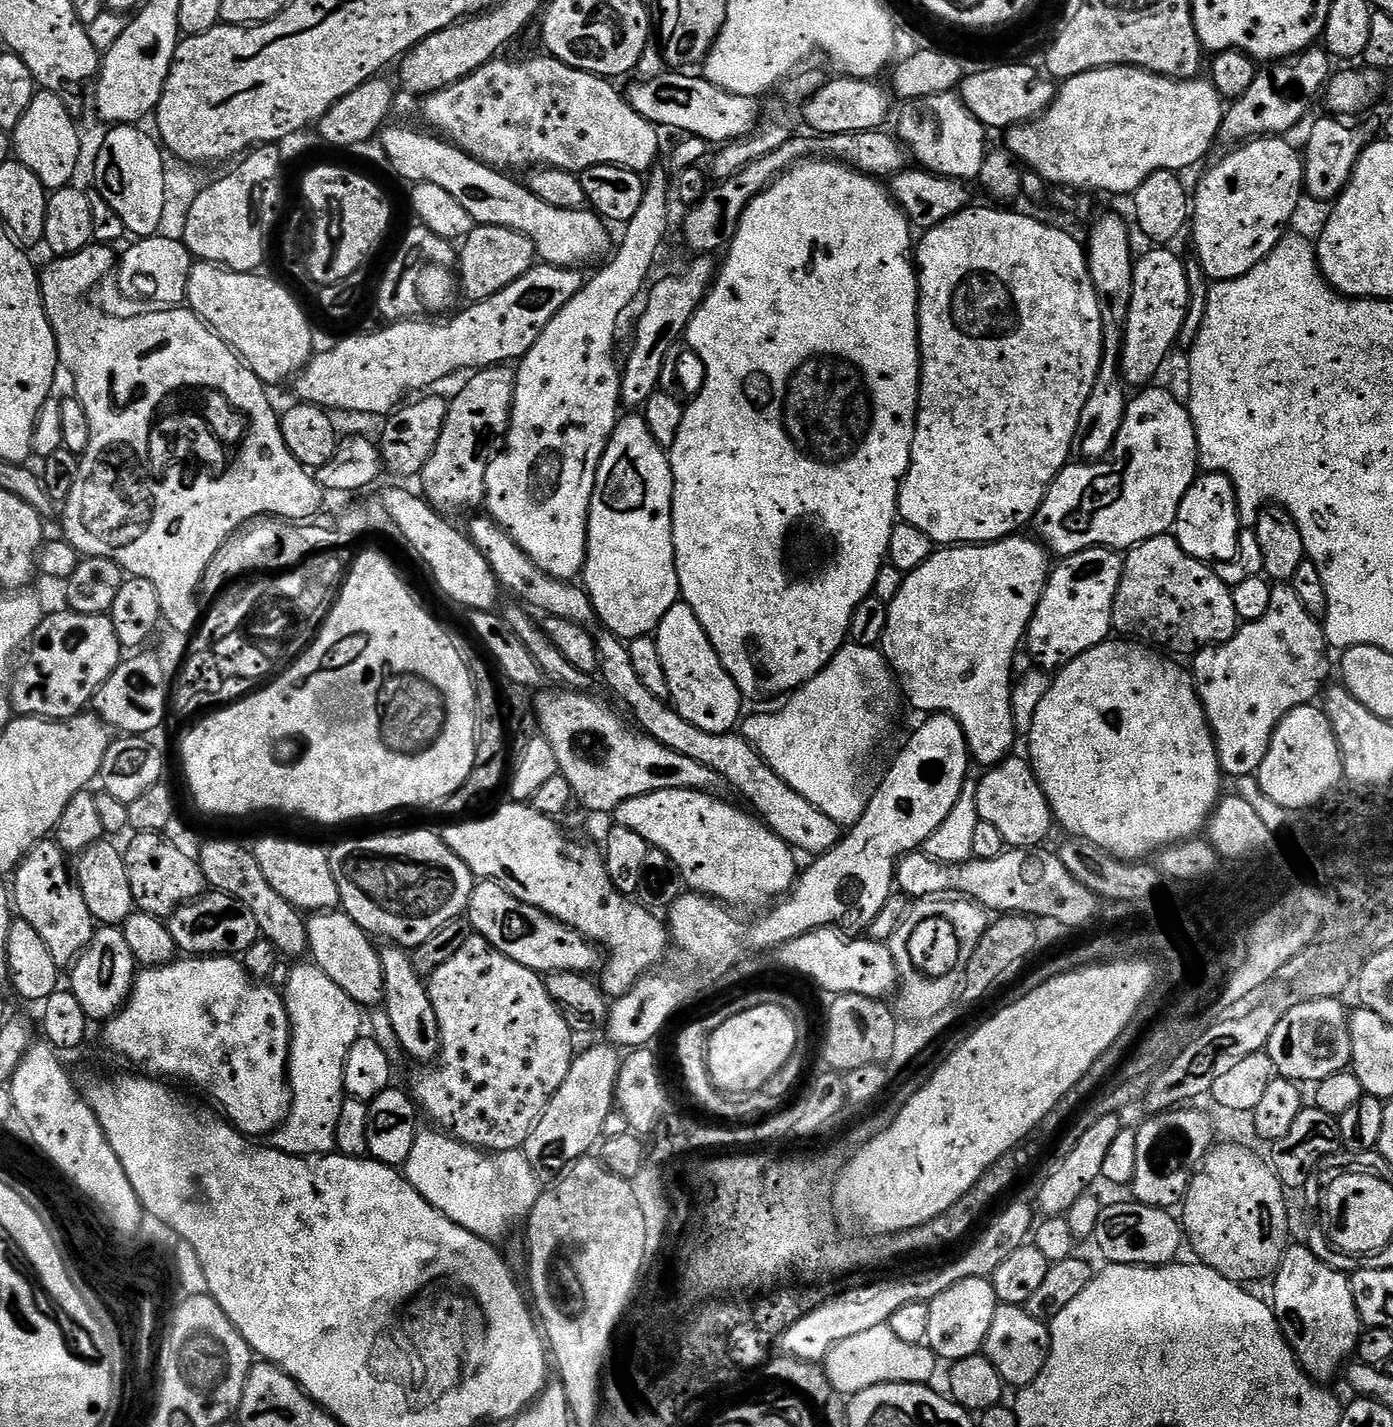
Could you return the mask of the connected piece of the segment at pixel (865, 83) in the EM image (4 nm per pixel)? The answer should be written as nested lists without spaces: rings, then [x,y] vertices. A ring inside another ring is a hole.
[[[841,75],[840,80],[829,79],[802,105],[804,120],[813,133],[833,136],[847,132],[883,129],[892,112],[892,100],[887,87],[879,88],[872,80],[858,80],[855,76]],[[889,96],[889,97],[888,97]],[[892,99],[892,100],[891,100]]]

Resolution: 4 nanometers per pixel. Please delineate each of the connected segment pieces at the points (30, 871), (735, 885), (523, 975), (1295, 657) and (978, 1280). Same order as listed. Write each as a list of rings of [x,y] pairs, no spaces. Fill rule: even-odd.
[[[51,839],[42,840],[24,855],[23,860],[14,870],[15,876],[16,881],[11,881],[10,884],[10,896],[14,901],[14,908],[19,919],[30,922],[30,926],[34,926],[34,930],[38,930],[42,942],[46,942],[47,948],[50,949],[56,965],[61,970],[67,969],[75,964],[76,959],[83,954],[84,947],[92,941],[92,936],[98,927],[96,921],[92,919],[90,910],[86,910],[86,898],[82,898],[80,883],[76,881],[69,853]]]
[[[692,788],[658,790],[622,802],[614,813],[614,819],[619,827],[634,830],[634,834],[642,834],[642,838],[651,847],[665,852],[674,862],[674,866],[678,866],[685,885],[691,891],[698,892],[702,896],[710,896],[725,906],[740,909],[752,908],[755,904],[767,905],[791,892],[798,875],[797,853],[781,836],[774,835],[767,824],[751,811],[743,807],[735,808],[734,805],[727,804],[718,797],[716,794],[696,792]]]
[[[473,934],[462,946],[462,950],[458,950],[458,954],[454,954],[452,958],[442,962],[442,966],[438,966],[431,976],[427,977],[426,983],[430,994],[430,1002],[434,1002],[434,1014],[438,1014],[440,1054],[434,1066],[432,1066],[436,1068],[430,1069],[429,1072],[420,1072],[416,1076],[416,1084],[420,1087],[417,1092],[414,1092],[414,1099],[417,1105],[422,1109],[423,1115],[425,1112],[436,1123],[433,1125],[439,1126],[444,1130],[450,1130],[451,1135],[461,1140],[464,1144],[487,1150],[489,1153],[515,1152],[523,1149],[527,1136],[535,1124],[539,1122],[539,1118],[543,1111],[546,1110],[551,1096],[558,1090],[558,1086],[565,1081],[566,1074],[569,1073],[574,1059],[574,1051],[572,1052],[574,1033],[572,1027],[566,1022],[566,1018],[560,1012],[560,1008],[554,1006],[550,994],[546,994],[546,986],[541,973],[532,972],[526,966],[514,962],[509,956],[499,952],[485,936]]]
[[[1280,582],[1270,594],[1270,610],[1262,618],[1241,623],[1236,633],[1225,644],[1201,648],[1191,657],[1190,675],[1196,693],[1204,707],[1212,737],[1216,740],[1216,753],[1220,771],[1228,776],[1252,776],[1259,773],[1272,741],[1272,732],[1290,710],[1312,704],[1321,695],[1320,683],[1328,676],[1329,645],[1324,638],[1321,621],[1302,606],[1302,598],[1291,583]]]
[[[971,1276],[950,1286],[950,1290],[942,1290],[942,1294],[927,1303],[930,1322],[926,1329],[926,1344],[941,1361],[955,1362],[981,1355],[986,1334],[990,1334],[990,1322],[994,1322],[997,1303],[991,1279],[983,1276]]]

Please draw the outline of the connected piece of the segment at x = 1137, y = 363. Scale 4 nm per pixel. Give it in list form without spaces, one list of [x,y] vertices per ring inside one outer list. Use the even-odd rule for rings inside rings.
[[[1156,246],[1135,261],[1134,290],[1130,314],[1124,327],[1124,349],[1120,355],[1120,374],[1125,385],[1148,386],[1168,360],[1172,347],[1177,347],[1180,331],[1186,322],[1190,286],[1185,261],[1180,261],[1168,246]]]

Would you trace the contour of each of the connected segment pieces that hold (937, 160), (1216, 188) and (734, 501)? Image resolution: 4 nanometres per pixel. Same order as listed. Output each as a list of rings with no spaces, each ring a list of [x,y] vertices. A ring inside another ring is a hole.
[[[943,92],[930,98],[909,100],[903,107],[900,112],[898,139],[919,167],[935,172],[937,176],[949,176],[965,182],[975,181],[979,177],[986,151],[986,129],[978,122],[978,118],[974,118],[974,114],[970,114],[956,92]]]
[[[1257,138],[1249,140],[1239,146],[1233,147],[1229,156],[1224,156],[1204,177],[1200,180],[1200,185],[1197,186],[1196,192],[1194,188],[1194,199],[1190,204],[1190,233],[1192,232],[1192,244],[1196,247],[1195,259],[1202,266],[1204,275],[1209,281],[1217,280],[1233,280],[1234,278],[1242,278],[1242,274],[1246,274],[1250,270],[1254,270],[1254,266],[1258,266],[1258,262],[1262,262],[1270,254],[1270,250],[1274,250],[1274,246],[1279,242],[1284,235],[1288,223],[1292,220],[1292,215],[1296,212],[1296,207],[1300,204],[1300,194],[1305,191],[1304,187],[1304,160],[1301,153],[1295,152],[1290,145],[1287,144],[1287,139],[1284,138]]]
[[[831,158],[802,160],[799,164],[795,164],[793,168],[789,168],[788,171],[777,176],[769,184],[766,191],[758,194],[752,199],[750,206],[746,206],[738,230],[726,249],[728,257],[722,260],[719,265],[716,283],[708,292],[708,297],[698,306],[694,318],[690,318],[688,323],[686,344],[691,351],[692,348],[696,351],[697,358],[704,363],[704,385],[701,386],[700,393],[692,401],[690,399],[687,401],[682,426],[678,426],[678,438],[674,438],[672,447],[667,449],[668,461],[672,467],[672,537],[674,538],[676,569],[678,570],[678,582],[680,583],[680,595],[683,603],[688,604],[690,610],[694,610],[698,622],[702,622],[702,630],[706,630],[706,634],[710,638],[722,666],[730,674],[730,678],[734,678],[740,695],[744,698],[748,698],[748,696],[780,695],[780,697],[783,697],[785,694],[791,694],[806,682],[810,682],[810,678],[817,676],[831,662],[834,654],[838,654],[838,650],[843,648],[849,639],[848,627],[858,602],[862,602],[867,596],[872,595],[872,587],[878,578],[878,570],[886,563],[888,547],[890,546],[890,534],[896,529],[898,523],[900,485],[912,461],[912,443],[916,433],[916,409],[920,407],[920,323],[918,322],[920,285],[918,283],[918,269],[913,260],[914,236],[912,240],[912,235],[914,235],[914,229],[909,224],[908,217],[904,215],[904,209],[893,200],[891,191],[885,185],[883,188],[880,184],[883,183],[877,177],[868,176],[867,173],[860,172],[851,164],[845,164]],[[809,514],[820,516],[820,520],[824,520],[824,524],[828,524],[828,532],[832,532],[832,536],[836,536],[836,540],[840,540],[840,557],[836,560],[836,564],[832,564],[832,568],[828,568],[828,572],[824,572],[824,576],[820,576],[816,580],[807,580],[804,584],[789,585],[788,580],[784,580],[784,568],[780,568],[780,551],[784,549],[780,544],[780,540],[784,540],[784,532],[788,528],[788,524],[792,524],[792,519],[795,516],[808,516]]]

